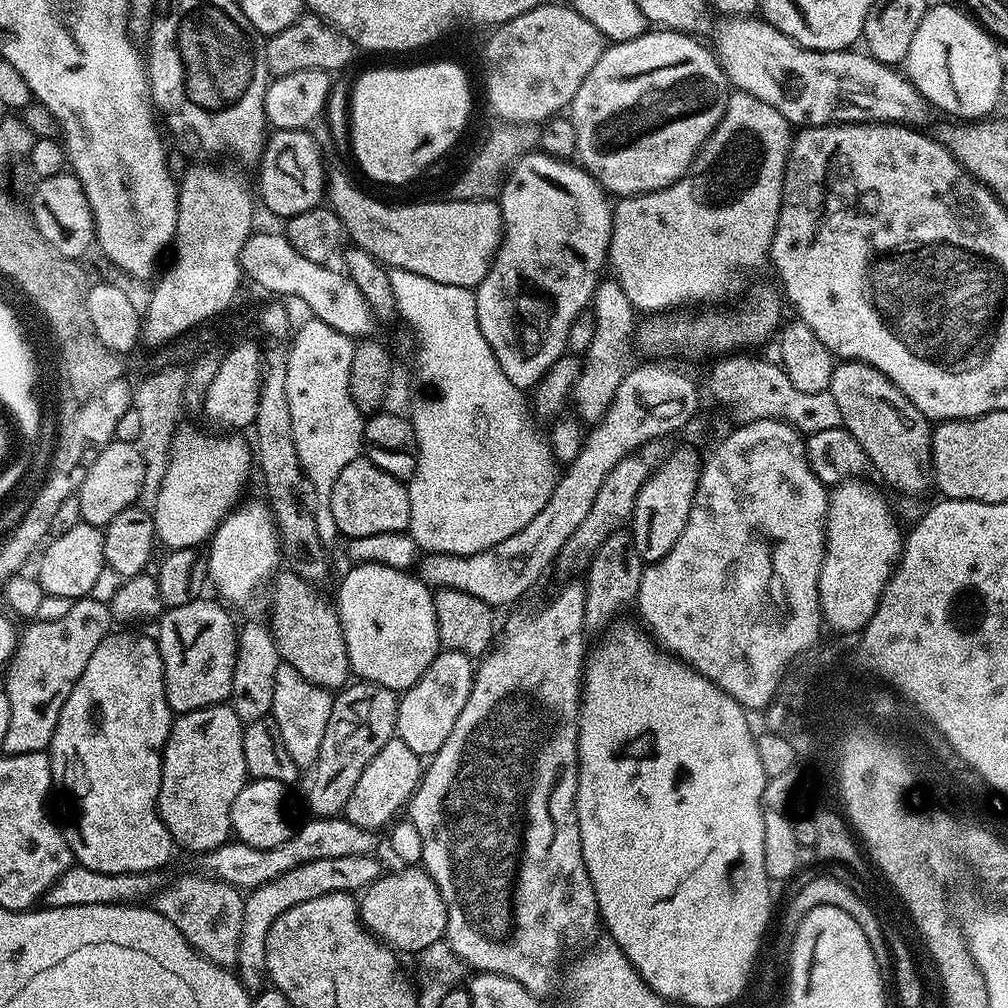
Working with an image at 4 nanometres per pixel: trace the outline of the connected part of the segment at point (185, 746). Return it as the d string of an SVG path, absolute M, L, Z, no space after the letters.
M227 703L211 704L208 708L199 708L193 712L186 712L177 715L172 721L172 729L168 735L167 742L164 743L164 751L162 753L162 778L160 779L160 793L158 794L156 807L159 808L160 820L166 826L168 833L172 835L173 841L179 847L181 844L188 852L197 852L197 854L213 852L214 849L229 843L230 837L233 835L230 810L234 806L234 798L238 798L238 790L242 790L242 786L248 783L250 779L246 770L246 754L242 754L244 729L245 725L238 718L238 714Z

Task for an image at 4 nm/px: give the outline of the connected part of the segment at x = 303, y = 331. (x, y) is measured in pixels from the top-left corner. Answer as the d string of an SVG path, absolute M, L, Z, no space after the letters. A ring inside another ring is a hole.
M310 318L295 331L291 341L287 362L286 398L289 399L290 418L293 419L294 446L298 453L300 468L305 474L309 487L314 492L312 517L318 531L319 540L325 546L339 539L334 512L330 509L330 496L333 493L338 475L350 464L359 459L363 451L364 421L362 412L354 406L349 394L350 365L355 348L355 341L341 332L334 330L321 320Z

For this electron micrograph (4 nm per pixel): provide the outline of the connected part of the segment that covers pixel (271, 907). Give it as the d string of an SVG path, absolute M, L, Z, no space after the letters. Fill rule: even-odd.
M375 855L318 858L314 862L294 866L294 870L286 870L286 874L278 874L278 878L251 889L244 896L242 938L238 938L238 958L234 965L234 972L240 977L240 984L249 994L264 991L269 983L266 966L266 938L272 923L282 914L286 914L290 906L298 906L298 902L306 902L310 898L318 898L322 894L335 892L356 894L370 887L382 875L382 869L376 859Z

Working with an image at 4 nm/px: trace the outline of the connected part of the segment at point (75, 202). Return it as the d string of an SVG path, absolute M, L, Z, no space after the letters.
M65 170L54 174L45 180L36 180L36 189L32 192L32 204L30 203L30 215L36 224L36 229L50 242L50 246L58 254L69 258L81 258L88 252L88 247L93 247L96 239L96 223L90 210L90 202L86 202L86 190L82 190L82 182L72 175L71 171Z

